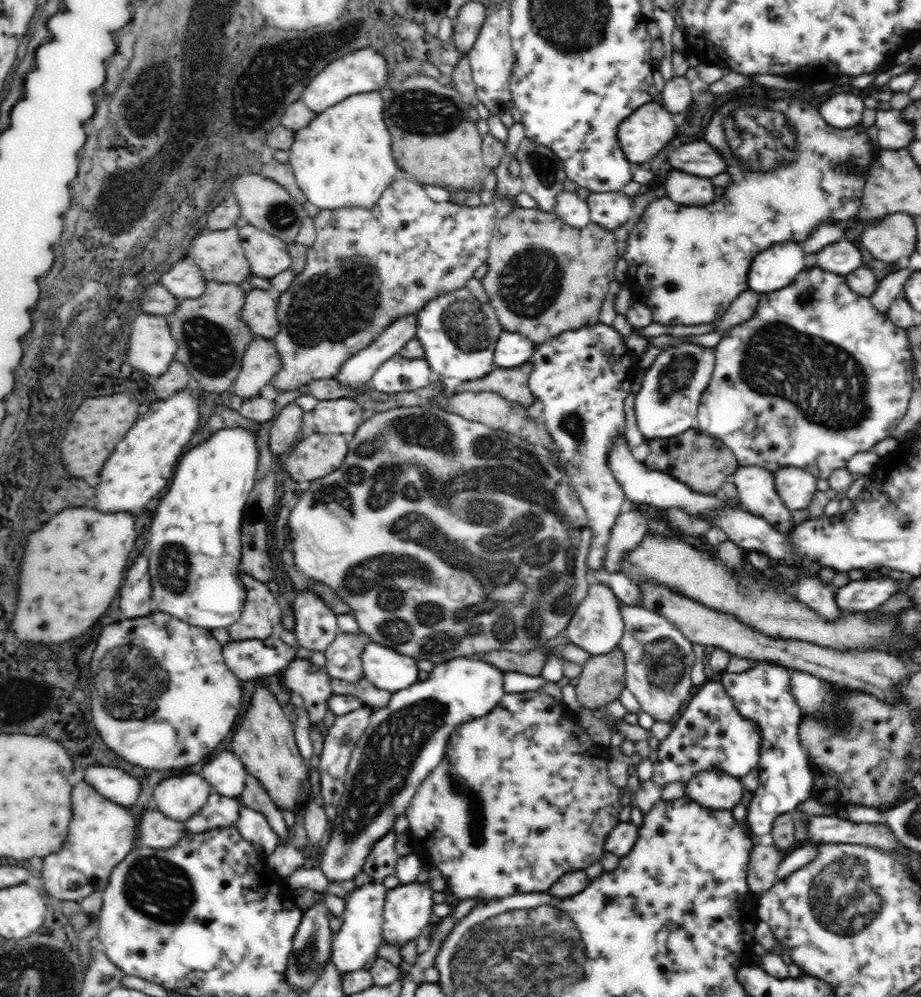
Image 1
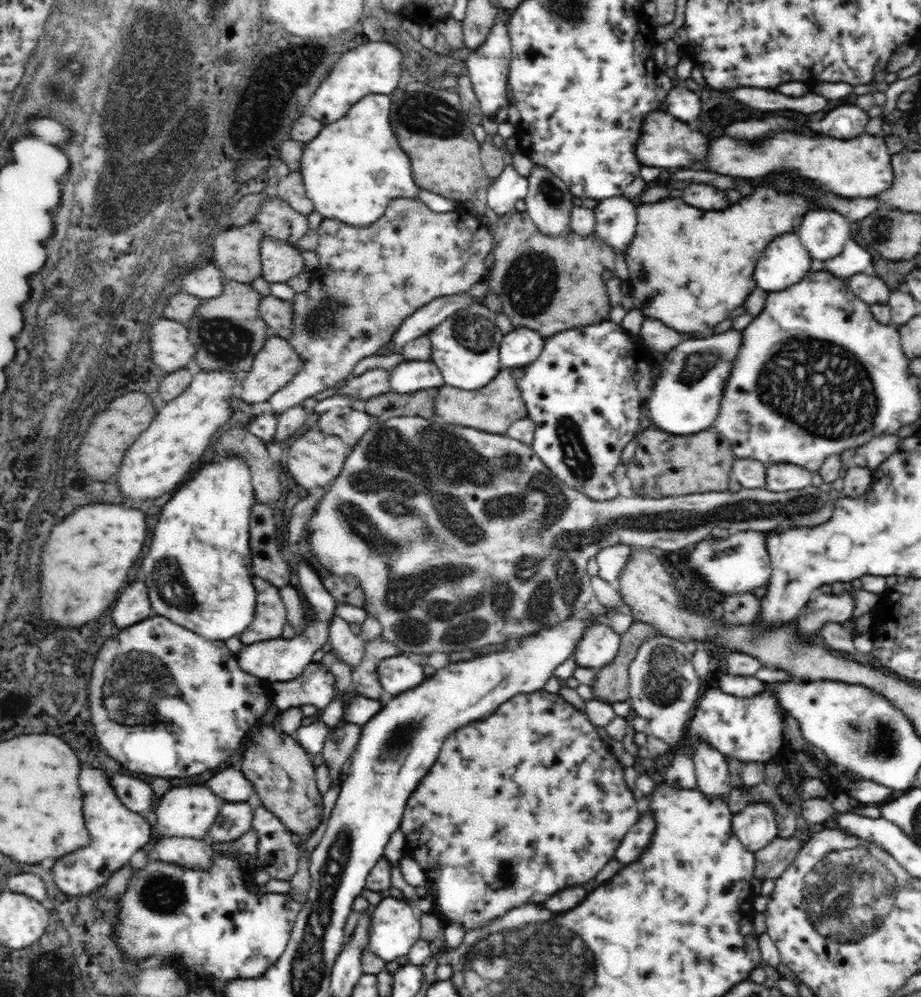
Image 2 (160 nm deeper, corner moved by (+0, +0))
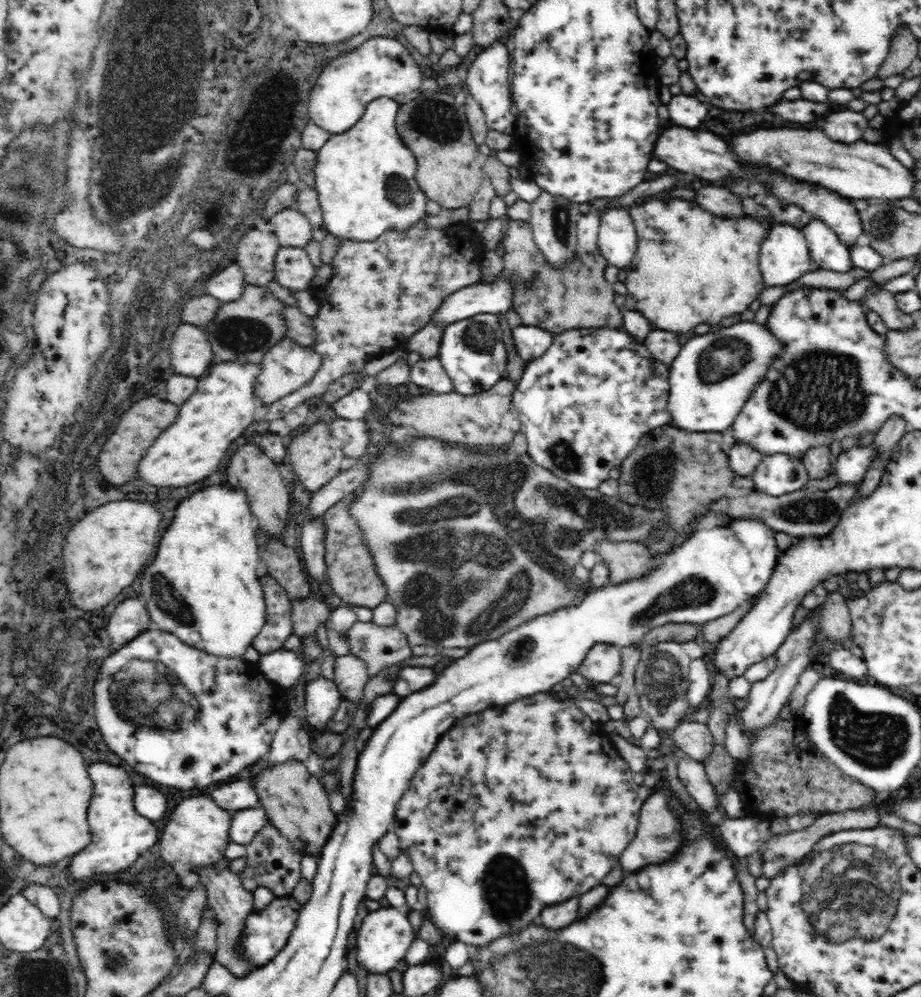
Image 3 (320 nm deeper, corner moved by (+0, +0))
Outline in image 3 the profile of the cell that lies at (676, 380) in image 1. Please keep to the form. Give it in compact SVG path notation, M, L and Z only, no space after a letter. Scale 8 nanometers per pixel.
M738 322L734 326L721 328L716 332L709 332L690 339L690 342L682 344L679 355L668 368L669 392L668 392L668 416L671 426L680 430L696 431L724 431L736 420L745 402L752 393L752 384L764 376L764 368L768 368L768 356L776 356L776 350L784 350L784 344L772 344L777 340L768 331L767 326L760 328L756 322Z

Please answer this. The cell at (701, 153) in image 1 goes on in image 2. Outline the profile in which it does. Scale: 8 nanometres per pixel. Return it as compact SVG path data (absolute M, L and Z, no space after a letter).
M774 132L764 140L748 142L748 140L728 140L728 136L716 138L710 144L708 162L702 166L704 170L718 172L724 176L740 176L740 178L756 178L770 172L784 174L786 168L797 172L802 177L812 180L824 180L825 188L838 196L847 198L876 198L880 193L892 188L893 169L892 156L888 153L883 136L862 134L852 140L834 140L830 136L822 136L820 140L808 140L808 136L788 136L788 132Z

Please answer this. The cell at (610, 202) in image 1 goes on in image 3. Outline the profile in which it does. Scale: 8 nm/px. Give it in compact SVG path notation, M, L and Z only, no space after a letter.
M628 207L608 209L600 217L598 250L611 266L627 268L634 260L638 240Z

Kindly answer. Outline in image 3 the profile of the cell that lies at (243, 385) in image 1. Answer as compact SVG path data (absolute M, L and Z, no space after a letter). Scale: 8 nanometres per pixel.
M286 338L275 344L264 355L261 365L261 373L258 375L255 392L258 398L266 405L271 405L274 401L284 398L296 389L307 385L320 368L321 358L312 347L298 344L296 341Z

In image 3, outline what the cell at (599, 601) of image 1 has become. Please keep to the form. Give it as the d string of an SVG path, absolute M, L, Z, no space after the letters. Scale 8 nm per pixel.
M596 644L588 652L578 670L586 685L612 684L621 672L620 649L609 644Z

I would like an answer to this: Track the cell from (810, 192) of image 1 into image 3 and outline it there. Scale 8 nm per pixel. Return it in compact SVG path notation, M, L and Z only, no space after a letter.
M665 196L660 199L653 199L646 201L642 205L633 205L628 208L628 213L632 216L632 224L638 235L637 251L633 256L631 264L626 268L627 278L625 280L625 286L634 298L636 298L637 311L644 315L644 318L649 322L651 330L665 330L671 333L687 334L690 330L694 330L698 324L716 324L724 318L728 318L730 314L740 314L740 312L746 312L750 308L752 301L759 298L761 290L766 287L759 268L759 254L761 251L761 244L768 238L768 230L770 230L772 224L762 223L754 217L744 218L744 220L722 220L714 214L700 208L696 202L688 202L680 198L672 198Z

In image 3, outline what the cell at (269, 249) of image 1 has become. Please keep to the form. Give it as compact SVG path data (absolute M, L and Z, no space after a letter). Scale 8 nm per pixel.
M280 247L275 256L274 280L293 292L313 291L317 268L301 248Z

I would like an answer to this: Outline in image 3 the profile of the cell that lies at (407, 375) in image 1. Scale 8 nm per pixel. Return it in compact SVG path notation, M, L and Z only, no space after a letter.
M436 356L421 359L412 365L411 381L438 394L450 394L455 391L452 379Z

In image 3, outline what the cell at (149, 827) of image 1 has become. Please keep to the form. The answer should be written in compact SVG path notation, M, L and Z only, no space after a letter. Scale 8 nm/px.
M208 865L200 867L195 873L206 887L208 900L213 906L212 909L217 913L217 919L222 921L222 924L218 924L218 932L216 934L217 951L214 954L216 960L226 970L232 972L234 976L248 976L252 971L256 970L256 967L248 963L243 951L240 951L240 940L243 937L241 932L244 928L245 919L252 914L253 894L242 887L240 875L232 873L229 868L218 873L212 865Z

